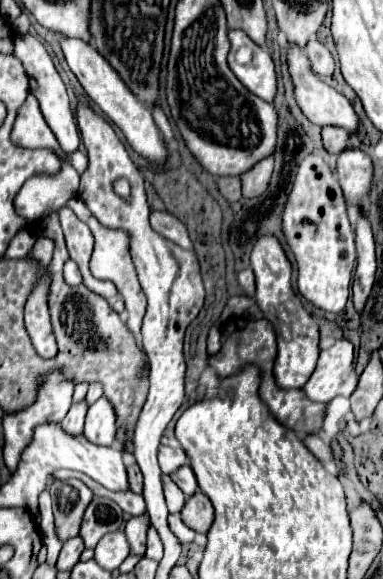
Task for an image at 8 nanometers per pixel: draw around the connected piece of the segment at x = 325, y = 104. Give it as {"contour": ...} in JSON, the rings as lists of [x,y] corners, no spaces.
{"contour":[[[290,45],[288,47],[288,69],[290,69],[290,75],[292,75],[292,81],[294,81],[294,93],[296,93],[296,101],[302,109],[302,113],[312,121],[316,123],[318,127],[342,127],[346,129],[348,133],[358,133],[358,115],[352,107],[352,103],[342,95],[338,93],[336,89],[332,89],[330,85],[326,85],[324,81],[320,81],[312,71],[310,71],[310,61],[308,57],[296,47],[296,45]]]}

